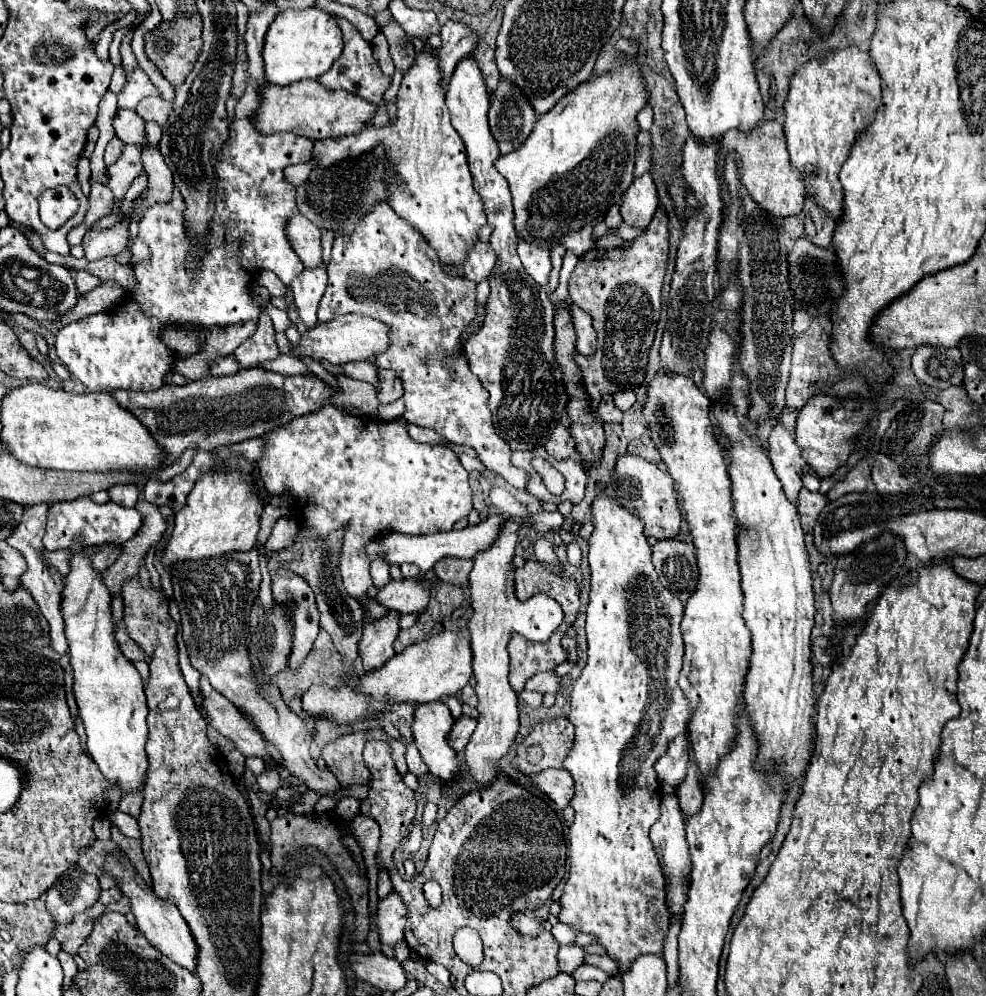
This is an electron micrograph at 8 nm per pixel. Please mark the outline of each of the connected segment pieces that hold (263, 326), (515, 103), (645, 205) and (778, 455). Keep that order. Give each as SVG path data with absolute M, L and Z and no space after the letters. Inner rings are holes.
M266 310L258 318L258 328L256 328L254 336L244 340L234 350L234 356L238 358L242 368L252 368L252 366L258 366L260 362L274 360L280 356L278 346L274 342L274 326L272 326L272 320Z
M500 78L500 84L490 104L488 118L500 154L510 154L520 144L524 144L538 116L532 110L528 98L510 80Z
M650 172L634 178L620 202L620 216L628 226L646 228L658 208L658 192Z
M782 424L772 428L768 442L770 442L770 460L778 480L782 482L784 494L794 506L798 506L798 492L802 488L800 470L810 466L800 456L800 448L796 446L794 436L790 436Z

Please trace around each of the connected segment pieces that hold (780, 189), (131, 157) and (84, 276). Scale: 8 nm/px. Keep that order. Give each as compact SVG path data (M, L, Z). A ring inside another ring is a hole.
M766 120L758 124L750 134L744 134L740 130L730 130L722 138L722 150L734 150L742 158L742 182L746 184L750 196L770 214L774 216L794 216L800 214L804 208L804 200L808 194L808 188L804 186L804 174L812 174L808 166L804 170L796 170L790 162L788 150L786 150L786 138L782 124L776 120Z
M124 146L124 152L120 160L112 166L108 166L108 186L114 192L114 198L124 198L126 190L130 188L132 180L142 172L142 160L140 160L140 148L138 146Z
M74 270L74 280L76 280L76 286L78 286L80 294L86 294L86 292L92 290L92 286L100 284L100 280L96 276L92 276L92 274L84 272L84 270L78 270L78 272Z

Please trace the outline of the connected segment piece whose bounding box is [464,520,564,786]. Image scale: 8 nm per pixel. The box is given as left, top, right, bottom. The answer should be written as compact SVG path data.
M510 520L504 522L504 528L500 532L500 538L484 552L480 552L474 558L474 568L470 572L470 580L468 580L468 588L470 588L470 604L472 604L472 618L468 622L468 630L470 630L470 642L472 642L472 654L474 654L474 676L476 676L476 696L478 696L478 726L464 750L464 758L468 760L470 766L470 774L472 778L480 784L480 786L488 786L494 776L496 776L496 762L508 754L510 746L514 744L514 738L518 734L518 708L516 708L516 692L510 688L508 684L508 652L506 652L506 644L510 638L510 632L518 632L522 636L526 636L528 640L534 642L544 642L550 638L550 634L558 628L558 624L562 622L564 614L562 608L554 602L552 598L546 594L537 594L527 600L520 602L514 596L514 566L512 566L512 558L514 558L514 548L518 544L520 520Z

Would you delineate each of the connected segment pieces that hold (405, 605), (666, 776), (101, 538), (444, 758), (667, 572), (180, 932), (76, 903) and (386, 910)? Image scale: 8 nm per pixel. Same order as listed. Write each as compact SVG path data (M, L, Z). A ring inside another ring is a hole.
M420 578L390 580L388 586L384 586L378 592L378 602L400 614L422 612L428 606L428 600L430 600L430 590L424 588Z
M680 734L668 744L666 754L660 756L654 766L662 794L674 794L678 790L678 786L686 778L688 760L690 760L690 744L686 734Z
M76 498L72 502L52 504L48 512L48 526L44 536L44 548L46 550L60 550L70 548L74 536L82 536L86 546L98 546L98 544L116 544L122 546L126 540L130 540L142 526L142 516L134 508L122 508L114 502L106 504L94 504L90 498Z
M428 702L428 704L416 704L414 706L414 722L412 722L412 734L416 740L416 746L420 750L422 760L426 762L432 776L436 776L444 784L444 792L448 792L452 780L456 780L458 770L458 754L448 744L448 734L454 724L454 718L444 702Z
M660 540L652 546L652 564L664 588L686 602L698 584L694 546L678 540Z
M110 856L106 860L106 874L114 876L118 880L118 886L122 888L122 892L130 898L130 908L132 914L136 916L136 926L138 930L146 936L146 940L158 948L162 954L166 954L170 960L174 960L178 966L186 968L188 972L196 972L196 944L192 940L192 934L188 932L188 924L184 922L182 914L178 912L176 906L172 906L170 902L164 902L162 898L158 898L152 888L148 888L142 878L138 878L138 872L132 868L132 864L126 860L118 860L114 856Z
M72 868L46 892L46 906L56 924L70 924L76 914L98 902L100 892L96 876Z
M390 892L384 900L378 902L376 928L380 934L380 946L384 956L394 956L394 944L404 938L406 918L406 906L396 892Z

